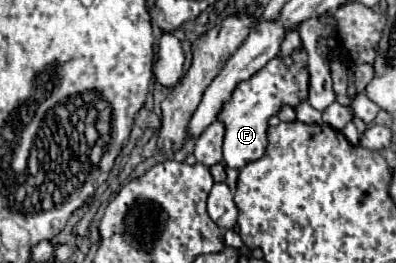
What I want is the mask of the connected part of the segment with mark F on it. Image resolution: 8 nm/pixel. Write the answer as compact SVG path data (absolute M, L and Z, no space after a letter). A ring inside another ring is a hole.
M295 48L289 56L275 56L267 66L257 70L249 80L243 80L235 86L231 100L227 100L217 116L225 126L223 140L223 164L227 168L243 168L249 162L259 160L265 154L269 144L267 128L269 118L277 116L281 108L297 108L309 96L309 70L307 70L307 52L305 48Z

